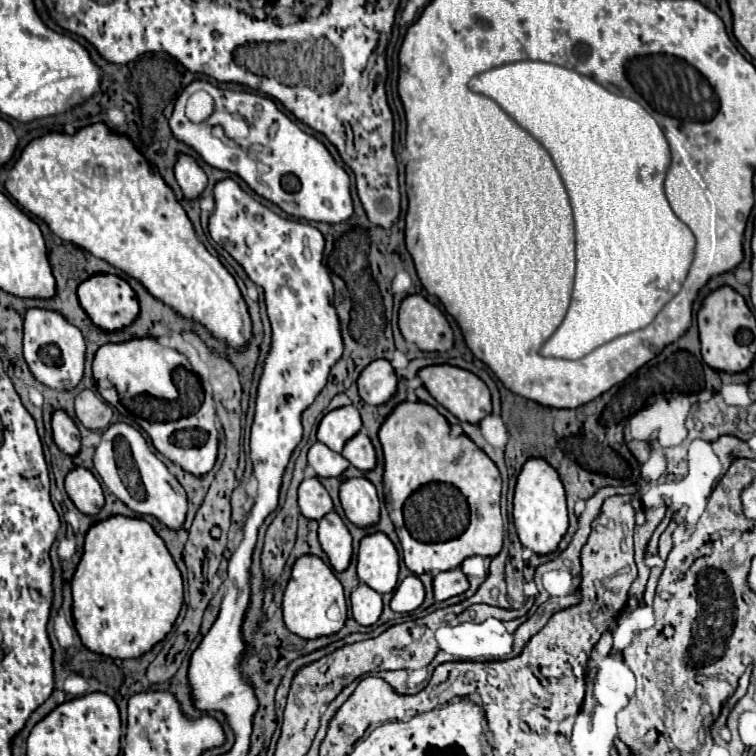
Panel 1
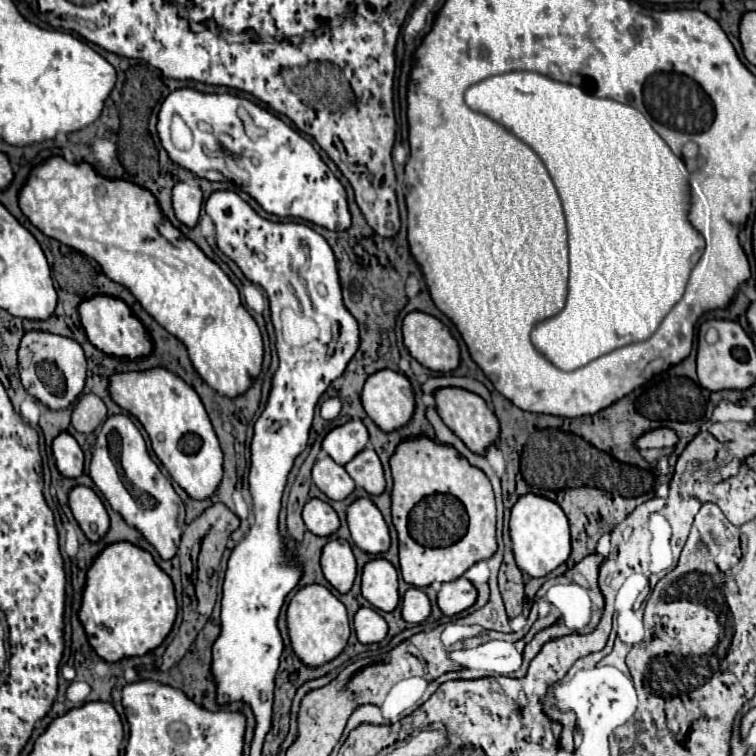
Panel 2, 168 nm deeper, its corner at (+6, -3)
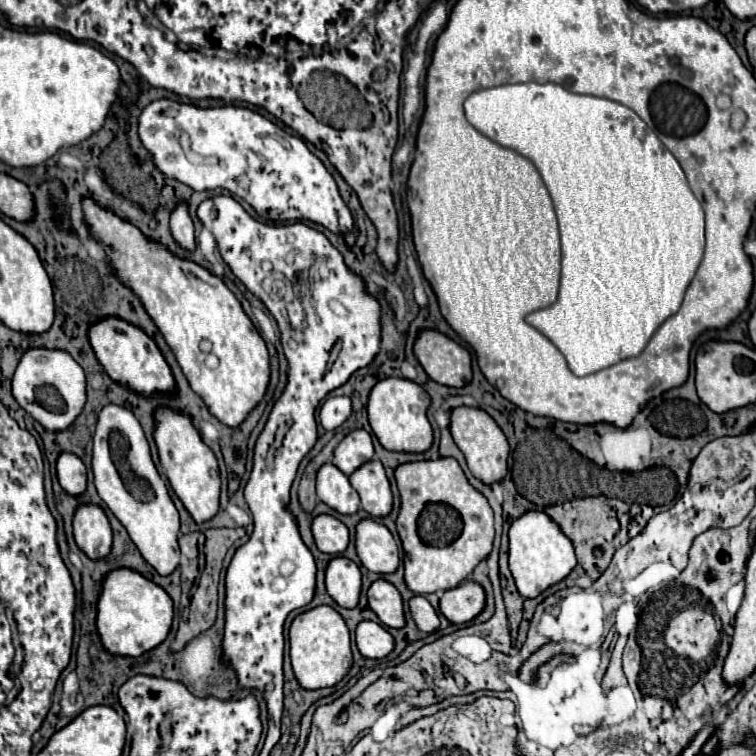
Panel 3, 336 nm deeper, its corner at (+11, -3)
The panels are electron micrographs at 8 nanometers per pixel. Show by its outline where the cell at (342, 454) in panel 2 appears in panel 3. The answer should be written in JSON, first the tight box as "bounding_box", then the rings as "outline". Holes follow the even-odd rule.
{"bounding_box":[333,430,373,474],"outline":[[[353,430],[349,432],[335,448],[333,452],[333,464],[343,472],[343,474],[351,474],[353,470],[357,470],[361,464],[369,462],[373,458],[373,444],[371,444],[371,436],[365,430]]]}

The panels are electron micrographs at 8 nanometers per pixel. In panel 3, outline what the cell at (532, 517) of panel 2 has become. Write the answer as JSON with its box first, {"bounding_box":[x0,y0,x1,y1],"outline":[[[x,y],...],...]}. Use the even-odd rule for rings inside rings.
{"bounding_box":[509,510,575,598],"outline":[[[527,510],[509,526],[509,570],[523,598],[535,598],[545,588],[561,582],[575,568],[575,552],[571,540],[559,524],[541,510]]]}

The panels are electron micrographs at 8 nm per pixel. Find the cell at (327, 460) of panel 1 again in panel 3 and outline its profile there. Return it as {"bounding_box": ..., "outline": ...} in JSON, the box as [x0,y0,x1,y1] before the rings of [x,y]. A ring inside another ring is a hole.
{"bounding_box":[317,464,359,514],"outline":[[[323,464],[317,472],[317,496],[329,508],[341,514],[353,514],[359,508],[359,496],[347,476],[333,464]]]}

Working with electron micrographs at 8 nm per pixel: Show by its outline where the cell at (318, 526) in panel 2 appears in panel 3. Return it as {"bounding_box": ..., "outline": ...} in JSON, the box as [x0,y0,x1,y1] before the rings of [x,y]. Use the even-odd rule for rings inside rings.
{"bounding_box":[311,514,349,554],"outline":[[[329,514],[315,516],[311,522],[311,532],[321,552],[341,554],[347,548],[347,542],[349,542],[347,526]]]}

